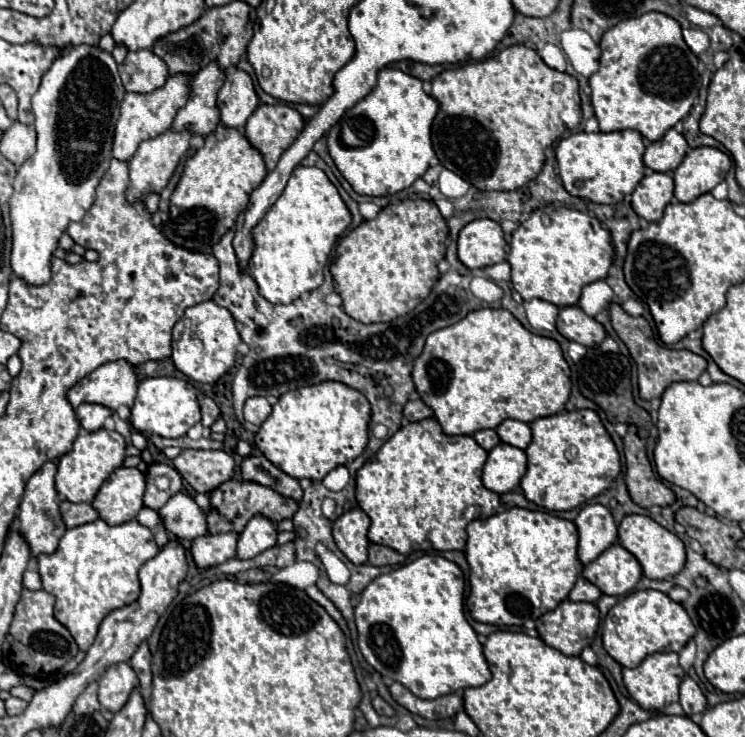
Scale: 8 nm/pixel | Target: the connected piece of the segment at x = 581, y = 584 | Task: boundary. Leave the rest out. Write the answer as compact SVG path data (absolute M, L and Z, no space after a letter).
M582 576L576 580L576 584L574 584L572 592L570 592L572 602L592 602L594 604L600 596L602 596L602 592Z

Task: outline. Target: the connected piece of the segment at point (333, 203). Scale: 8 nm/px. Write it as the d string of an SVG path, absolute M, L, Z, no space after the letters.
M296 166L276 204L266 212L266 216L252 230L254 252L246 264L246 270L256 280L258 292L272 304L290 304L300 294L316 290L324 282L322 272L328 262L328 256L336 240L342 236L342 232L348 226L350 226L350 212L342 202L336 186L328 180L328 176L314 166Z

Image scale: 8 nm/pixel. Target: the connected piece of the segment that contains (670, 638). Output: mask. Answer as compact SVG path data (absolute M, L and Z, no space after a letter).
M636 590L624 596L604 618L602 644L604 650L622 666L634 668L648 654L656 652L680 652L694 636L696 628L682 604L670 600L658 590Z

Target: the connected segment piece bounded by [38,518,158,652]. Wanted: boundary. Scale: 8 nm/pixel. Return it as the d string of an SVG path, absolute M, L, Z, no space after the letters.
M98 518L90 524L68 528L56 552L50 556L38 556L42 588L56 598L54 618L68 628L82 652L92 646L98 626L108 612L132 604L138 598L138 570L156 554L158 546L146 526L136 520L108 526Z

